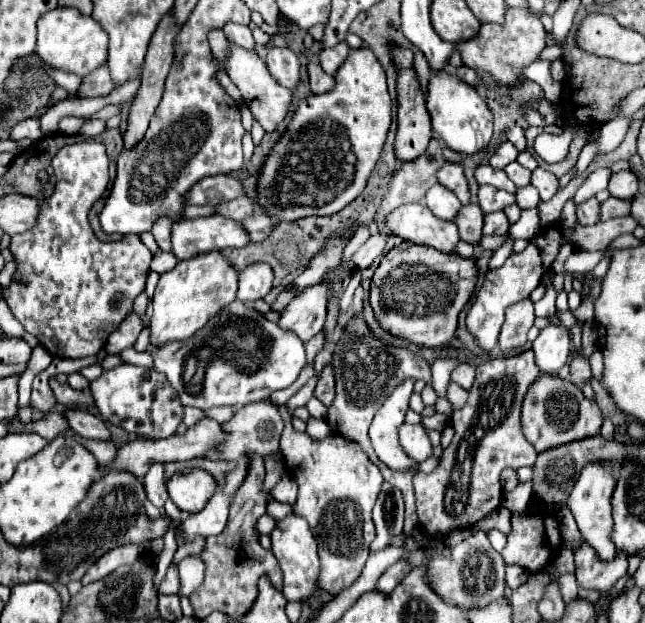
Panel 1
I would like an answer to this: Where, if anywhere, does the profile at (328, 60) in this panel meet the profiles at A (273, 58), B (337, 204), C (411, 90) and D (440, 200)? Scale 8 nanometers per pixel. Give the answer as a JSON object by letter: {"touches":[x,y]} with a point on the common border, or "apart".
{"A":"apart","B":{"touches":[342,63]},"C":"apart","D":"apart"}

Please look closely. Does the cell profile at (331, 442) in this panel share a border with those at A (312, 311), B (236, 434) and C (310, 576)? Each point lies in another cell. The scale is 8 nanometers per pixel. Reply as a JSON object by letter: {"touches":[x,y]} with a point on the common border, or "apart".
{"A":"apart","B":{"touches":[280,434]},"C":{"touches":[316,544]}}

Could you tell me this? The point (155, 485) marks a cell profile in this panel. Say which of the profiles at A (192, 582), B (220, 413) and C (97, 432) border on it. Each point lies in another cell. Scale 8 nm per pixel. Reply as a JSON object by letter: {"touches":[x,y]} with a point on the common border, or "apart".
{"A":"apart","B":"apart","C":"apart"}

